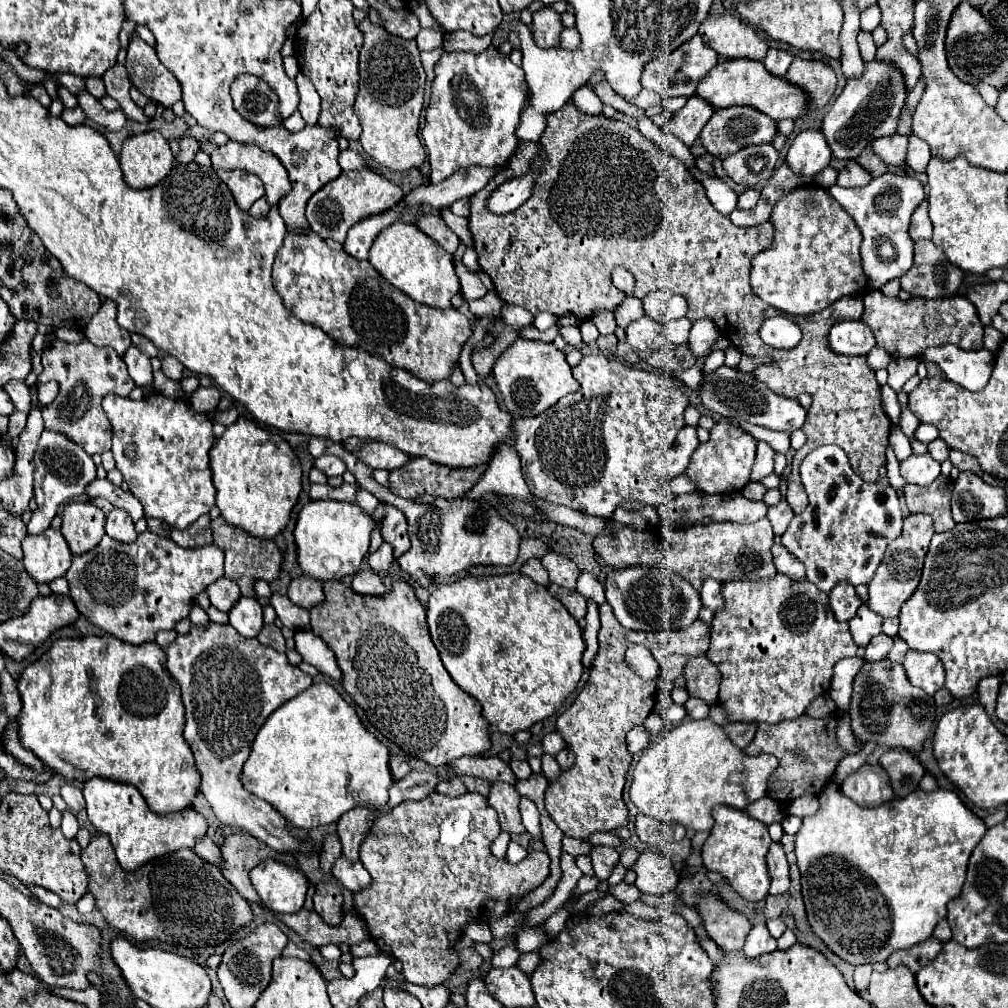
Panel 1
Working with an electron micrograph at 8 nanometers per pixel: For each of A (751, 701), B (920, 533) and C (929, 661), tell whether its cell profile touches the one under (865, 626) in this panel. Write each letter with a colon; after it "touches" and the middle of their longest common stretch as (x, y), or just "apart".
A: touches (851, 635)
B: touches (873, 611)
C: apart

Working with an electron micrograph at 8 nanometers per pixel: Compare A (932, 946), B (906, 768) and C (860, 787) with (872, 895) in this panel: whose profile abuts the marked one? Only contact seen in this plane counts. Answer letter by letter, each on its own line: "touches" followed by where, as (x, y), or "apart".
A: touches (909, 947)
B: touches (907, 794)
C: touches (859, 804)

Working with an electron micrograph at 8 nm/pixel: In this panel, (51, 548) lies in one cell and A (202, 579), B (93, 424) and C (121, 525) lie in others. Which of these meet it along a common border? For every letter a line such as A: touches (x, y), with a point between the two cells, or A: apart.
A: touches (70, 565)
B: apart
C: apart

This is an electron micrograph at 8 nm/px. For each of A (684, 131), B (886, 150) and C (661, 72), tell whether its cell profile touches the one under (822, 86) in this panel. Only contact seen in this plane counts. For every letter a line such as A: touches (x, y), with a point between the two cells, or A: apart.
A: apart
B: apart
C: apart

